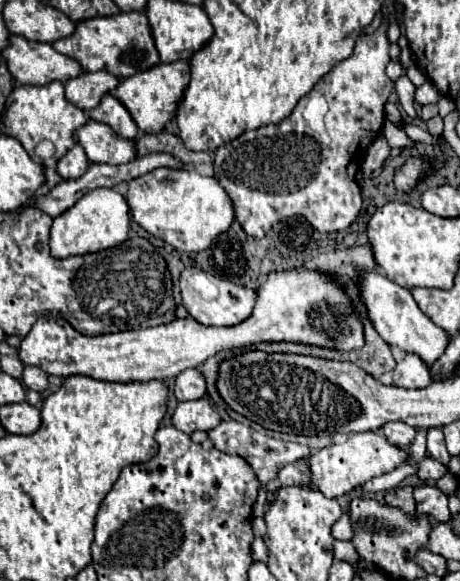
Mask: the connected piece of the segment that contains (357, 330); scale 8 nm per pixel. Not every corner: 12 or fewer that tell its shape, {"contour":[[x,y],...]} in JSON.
{"contour":[[316,271],[272,273],[236,327],[188,317],[88,337],[42,317],[18,357],[58,377],[144,383],[222,349],[350,351],[362,323]]}

